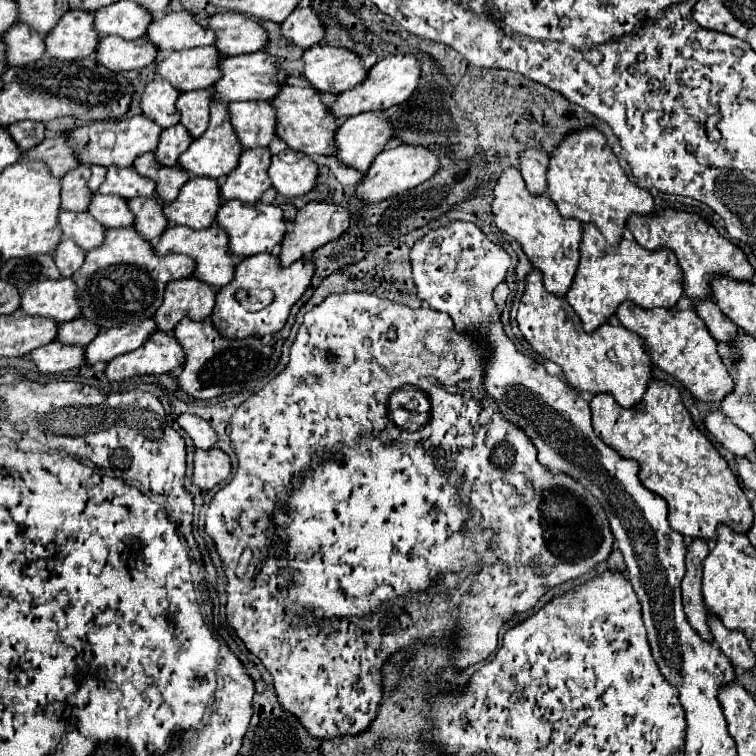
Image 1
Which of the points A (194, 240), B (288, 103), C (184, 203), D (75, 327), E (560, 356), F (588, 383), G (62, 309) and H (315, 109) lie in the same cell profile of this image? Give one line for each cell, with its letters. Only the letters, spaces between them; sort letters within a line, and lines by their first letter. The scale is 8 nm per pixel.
A
B H
C
D
E F
G

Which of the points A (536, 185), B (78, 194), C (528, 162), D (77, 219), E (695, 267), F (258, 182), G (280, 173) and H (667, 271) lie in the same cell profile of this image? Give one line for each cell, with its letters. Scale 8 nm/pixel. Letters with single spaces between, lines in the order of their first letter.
A C
B
D
E
F
G
H

